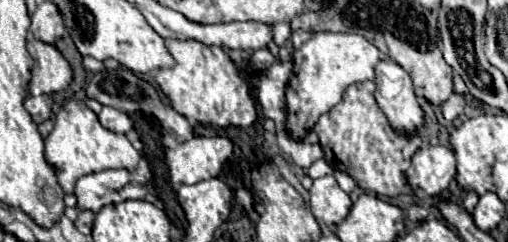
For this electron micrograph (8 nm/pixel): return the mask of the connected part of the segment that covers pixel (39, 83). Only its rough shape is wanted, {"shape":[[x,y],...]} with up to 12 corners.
{"shape":[[29,41],[31,95],[63,91],[71,83],[65,57],[43,41]]}

